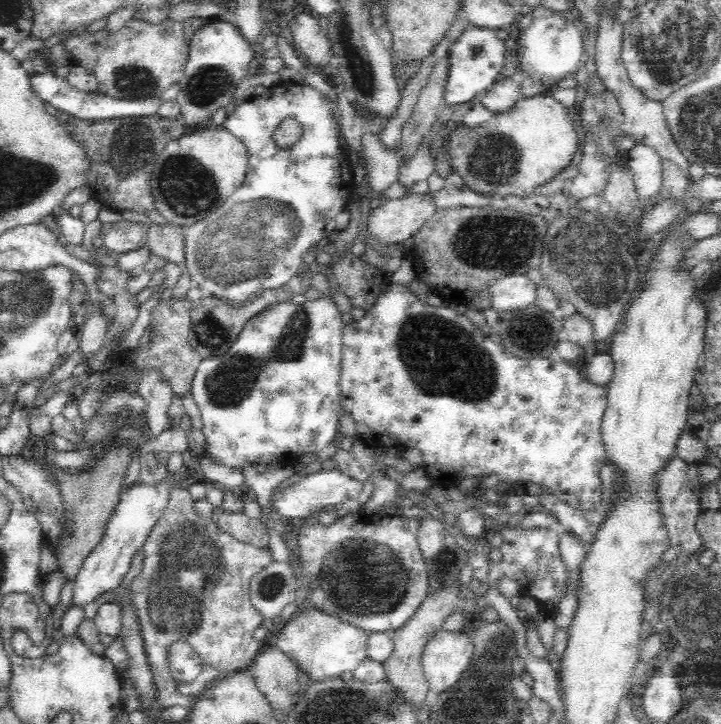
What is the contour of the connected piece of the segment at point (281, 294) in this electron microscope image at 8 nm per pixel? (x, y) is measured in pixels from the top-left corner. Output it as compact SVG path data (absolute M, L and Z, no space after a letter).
M300 274L294 278L293 282L288 282L276 289L264 290L260 294L260 298L256 298L248 304L226 305L221 299L213 296L203 296L199 303L190 312L190 330L187 338L188 345L194 349L203 359L211 359L224 354L232 343L236 340L238 334L242 330L245 322L253 318L254 315L264 311L266 307L272 306L272 302L281 302L284 299L291 301L294 294L305 294L306 290L311 286L310 280L302 277Z

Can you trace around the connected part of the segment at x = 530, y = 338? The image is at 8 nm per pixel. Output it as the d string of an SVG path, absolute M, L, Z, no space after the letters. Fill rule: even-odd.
M534 304L512 311L496 311L490 308L482 311L482 314L492 332L501 336L501 344L511 355L524 358L532 358L532 356L551 358L554 356L564 321L554 318L552 312ZM522 340L526 340L526 342L522 342Z

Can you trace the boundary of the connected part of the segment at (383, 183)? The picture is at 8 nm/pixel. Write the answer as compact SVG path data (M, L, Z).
M364 132L362 138L362 153L365 154L367 160L368 187L376 195L382 196L378 199L379 204L384 204L390 199L384 198L384 194L391 190L394 182L398 181L399 159L394 153L384 149L378 141L376 134Z

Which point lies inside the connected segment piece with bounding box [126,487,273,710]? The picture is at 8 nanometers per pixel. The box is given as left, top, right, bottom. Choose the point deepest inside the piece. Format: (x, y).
(194, 586)

